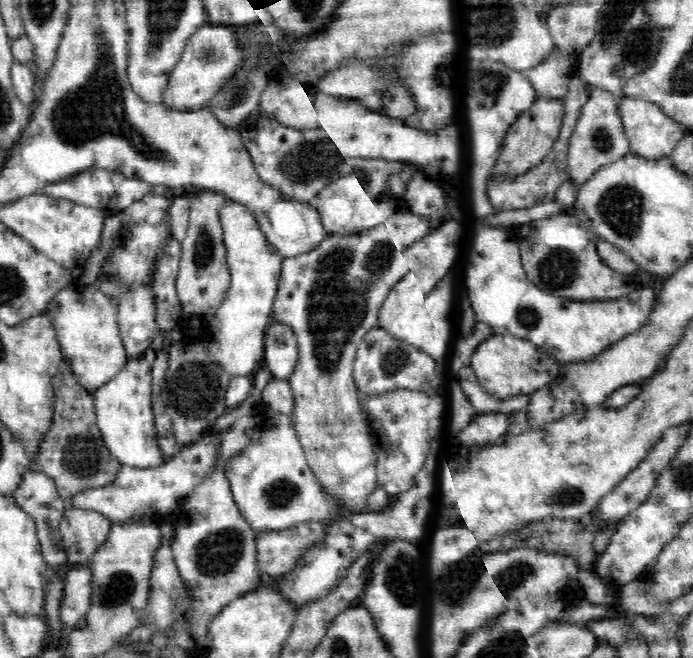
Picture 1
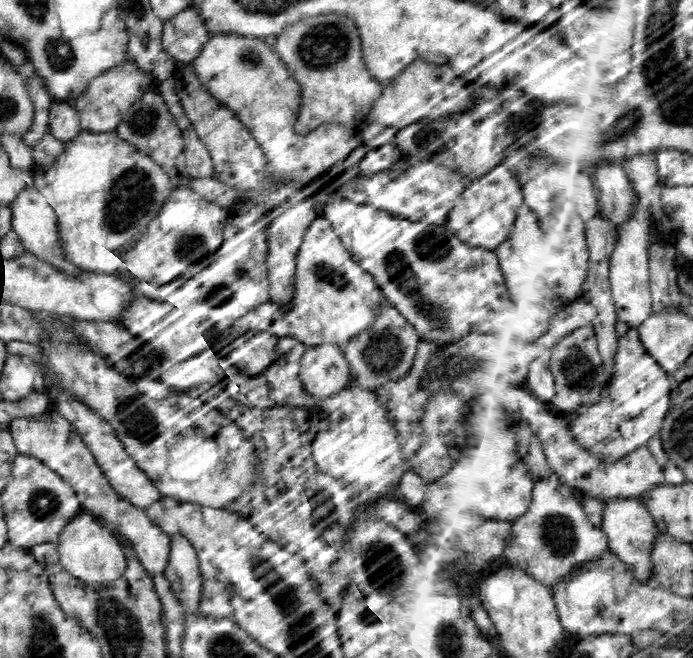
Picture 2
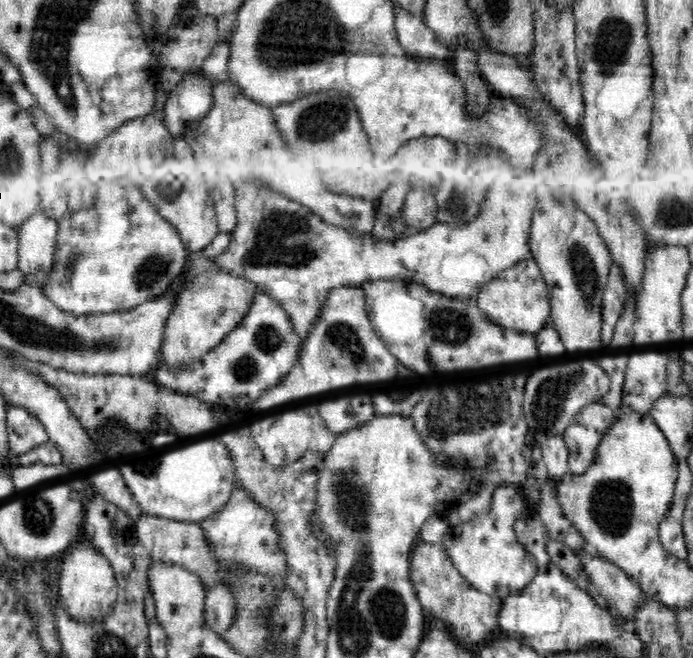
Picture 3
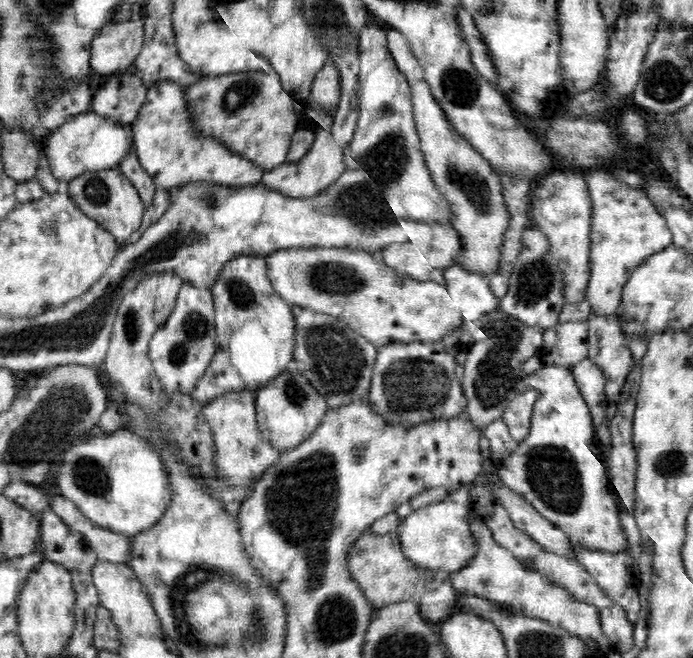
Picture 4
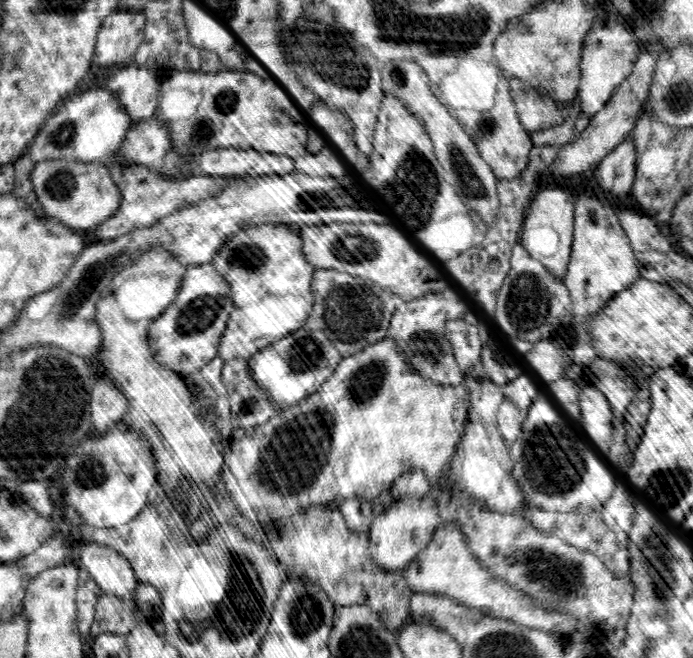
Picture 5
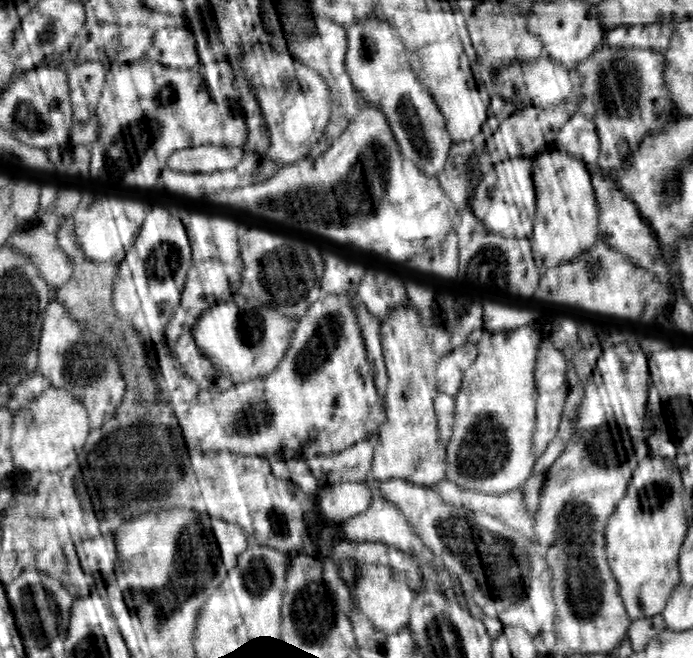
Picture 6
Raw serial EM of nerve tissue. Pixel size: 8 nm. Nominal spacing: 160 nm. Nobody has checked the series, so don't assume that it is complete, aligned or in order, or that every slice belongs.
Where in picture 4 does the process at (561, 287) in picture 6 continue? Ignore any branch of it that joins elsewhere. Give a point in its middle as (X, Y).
(670, 291)

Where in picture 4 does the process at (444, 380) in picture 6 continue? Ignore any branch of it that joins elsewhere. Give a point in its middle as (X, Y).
(517, 417)

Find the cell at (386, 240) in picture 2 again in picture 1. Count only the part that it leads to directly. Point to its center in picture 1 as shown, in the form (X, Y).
(331, 295)

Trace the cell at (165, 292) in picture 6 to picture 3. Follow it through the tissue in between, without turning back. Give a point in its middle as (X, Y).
(262, 350)

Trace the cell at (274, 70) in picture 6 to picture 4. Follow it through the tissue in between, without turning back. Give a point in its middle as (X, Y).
(324, 164)

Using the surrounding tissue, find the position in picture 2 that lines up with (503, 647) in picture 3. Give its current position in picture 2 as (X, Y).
(494, 579)

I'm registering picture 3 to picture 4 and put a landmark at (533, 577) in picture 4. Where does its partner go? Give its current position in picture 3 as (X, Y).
(568, 613)

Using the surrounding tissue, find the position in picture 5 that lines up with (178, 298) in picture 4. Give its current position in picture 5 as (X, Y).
(177, 278)

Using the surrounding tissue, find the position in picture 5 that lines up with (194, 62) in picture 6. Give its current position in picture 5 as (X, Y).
(239, 80)

